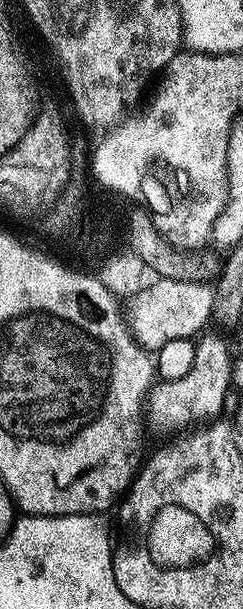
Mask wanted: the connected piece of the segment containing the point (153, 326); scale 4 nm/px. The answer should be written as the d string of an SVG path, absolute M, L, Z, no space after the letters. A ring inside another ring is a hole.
M161 277L152 287L128 300L129 307L125 309L128 330L139 346L154 353L168 341L194 338L200 334L210 322L213 299L214 288L206 282Z

